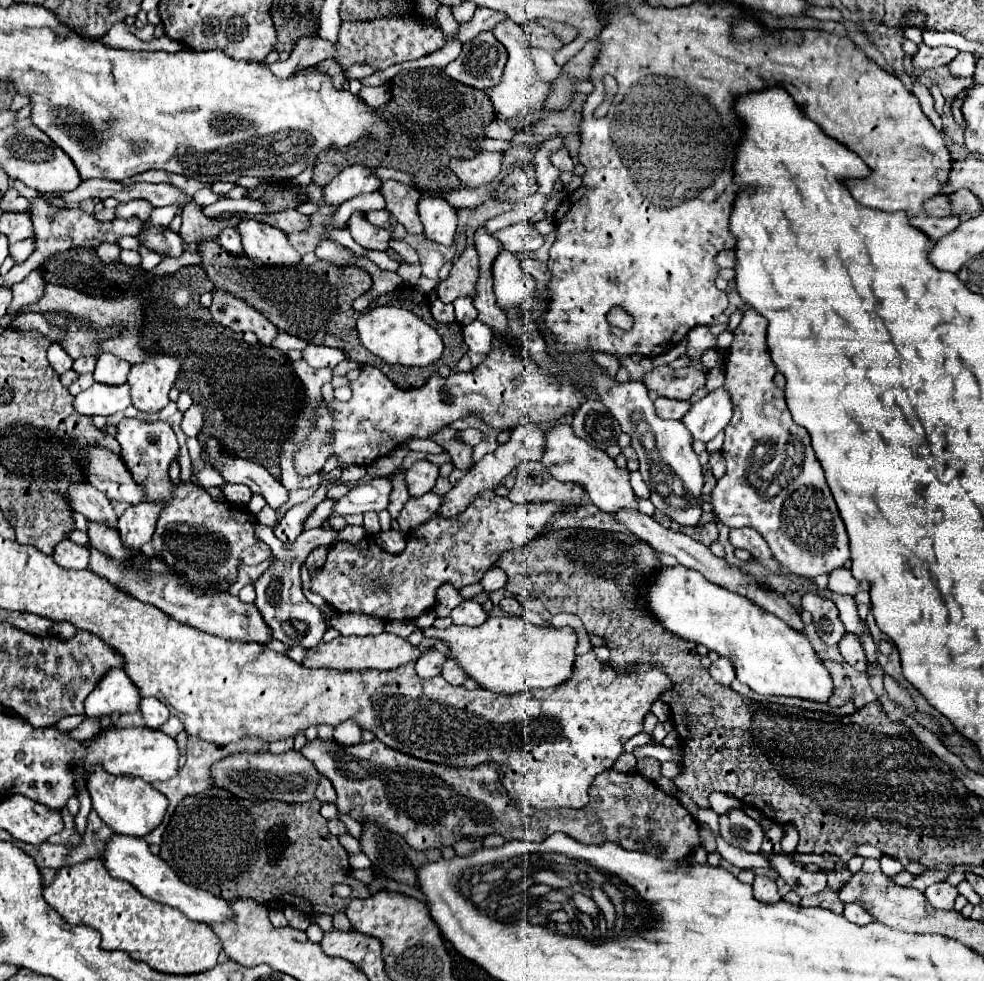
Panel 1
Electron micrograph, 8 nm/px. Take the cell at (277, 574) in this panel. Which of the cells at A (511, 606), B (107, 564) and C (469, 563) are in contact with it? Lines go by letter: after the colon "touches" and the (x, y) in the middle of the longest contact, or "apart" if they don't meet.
A: apart
B: touches (264, 620)
C: touches (349, 541)

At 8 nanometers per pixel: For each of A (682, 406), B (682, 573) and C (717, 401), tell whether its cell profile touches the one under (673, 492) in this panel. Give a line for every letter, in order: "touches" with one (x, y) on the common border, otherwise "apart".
A: touches (660, 416)
B: apart
C: touches (687, 429)

